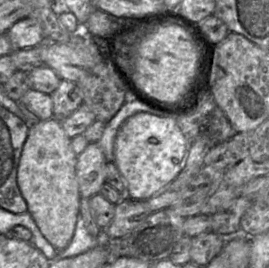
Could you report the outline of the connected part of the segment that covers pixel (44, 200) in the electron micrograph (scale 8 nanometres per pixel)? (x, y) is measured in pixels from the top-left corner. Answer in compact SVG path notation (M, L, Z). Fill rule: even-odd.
M56 118L30 125L17 173L19 190L29 212L46 240L58 251L65 249L75 231L80 210L80 193L76 175L77 156Z

